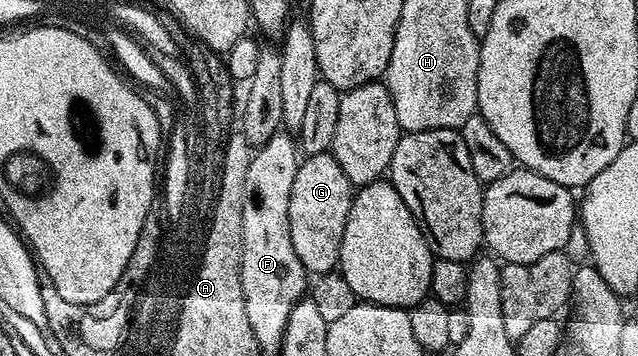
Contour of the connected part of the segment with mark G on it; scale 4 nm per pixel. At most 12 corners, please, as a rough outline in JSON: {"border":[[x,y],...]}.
{"border":[[330,152],[300,159],[289,238],[336,271],[353,186]]}

